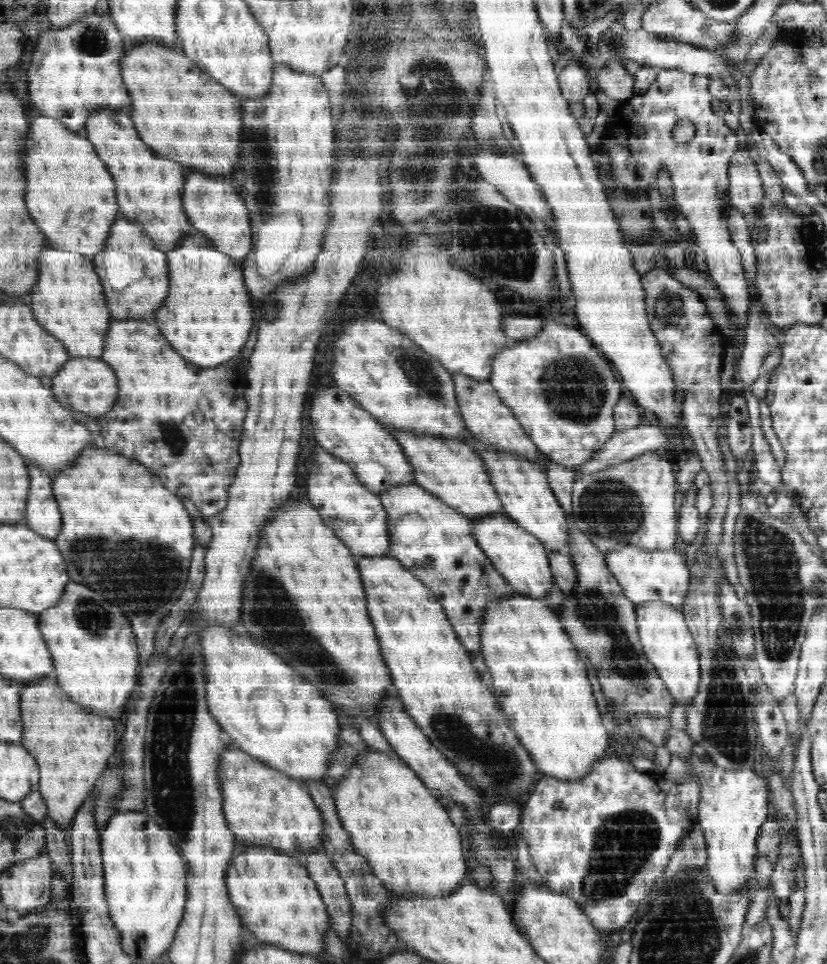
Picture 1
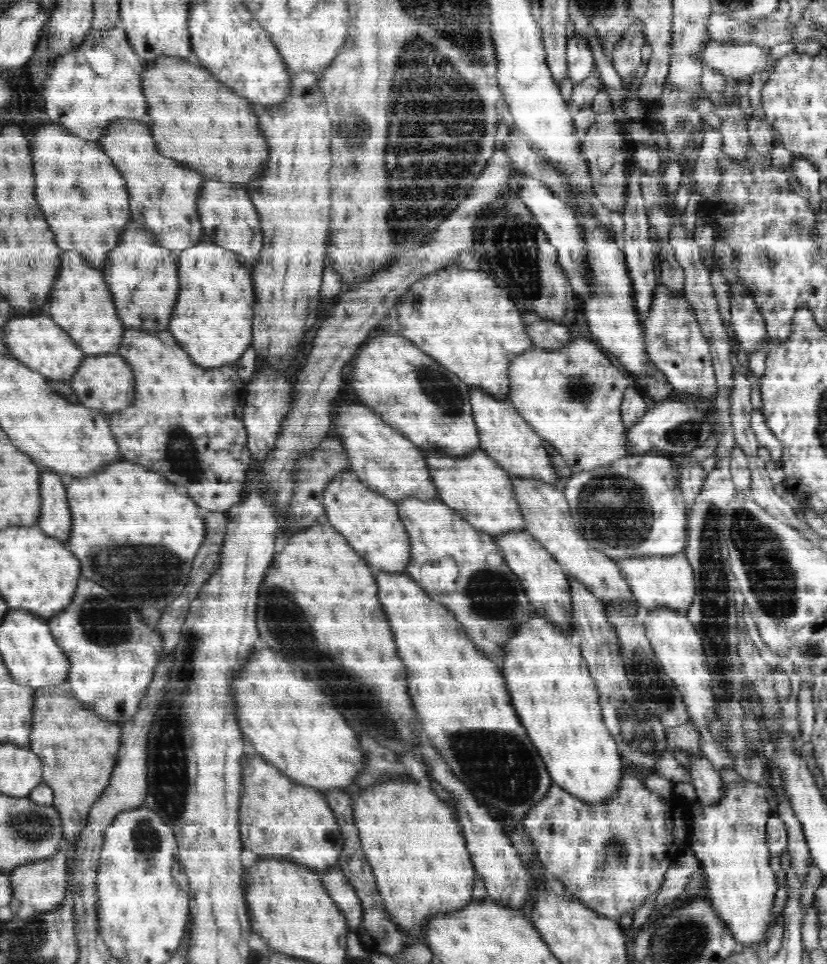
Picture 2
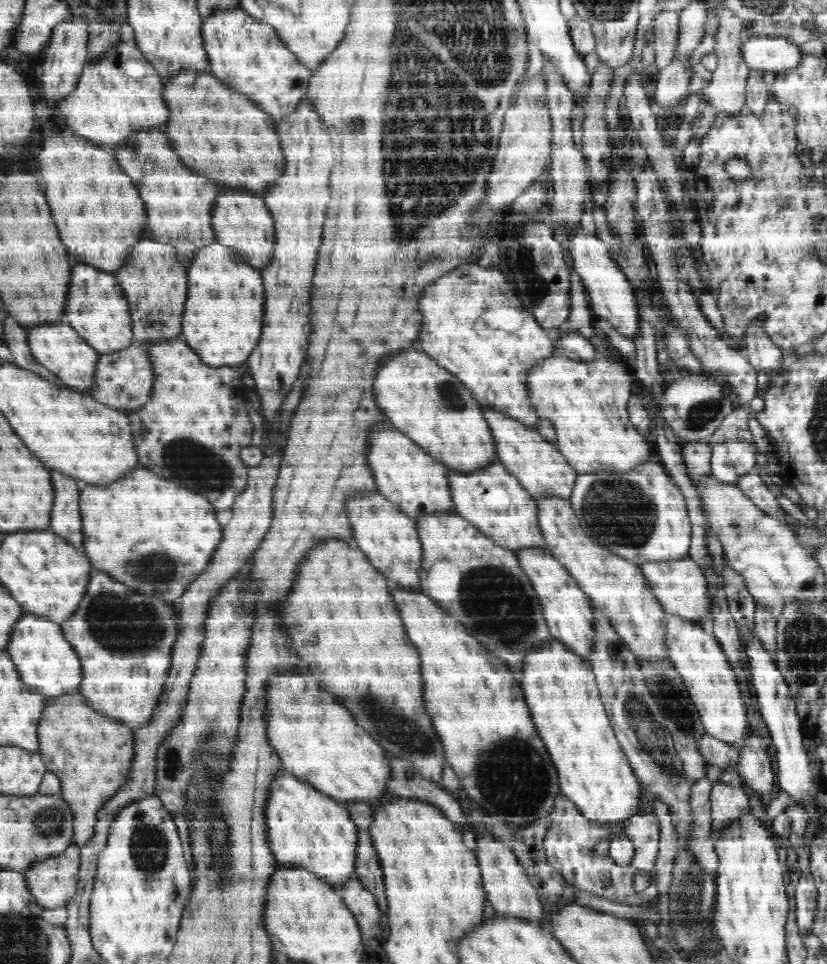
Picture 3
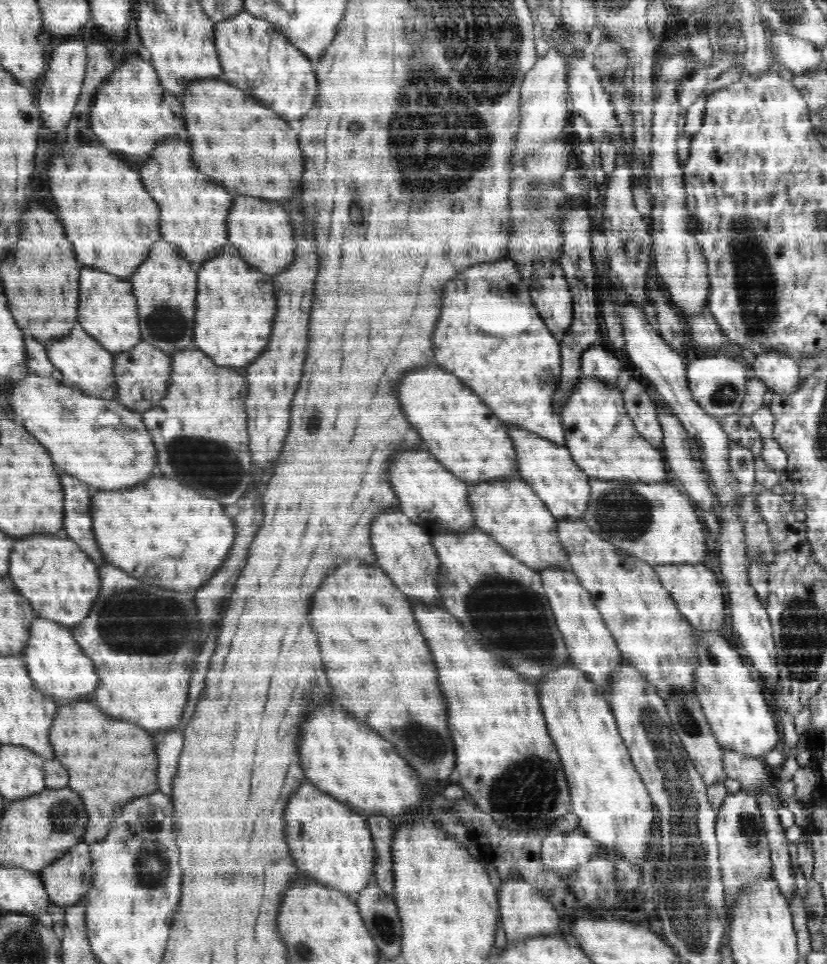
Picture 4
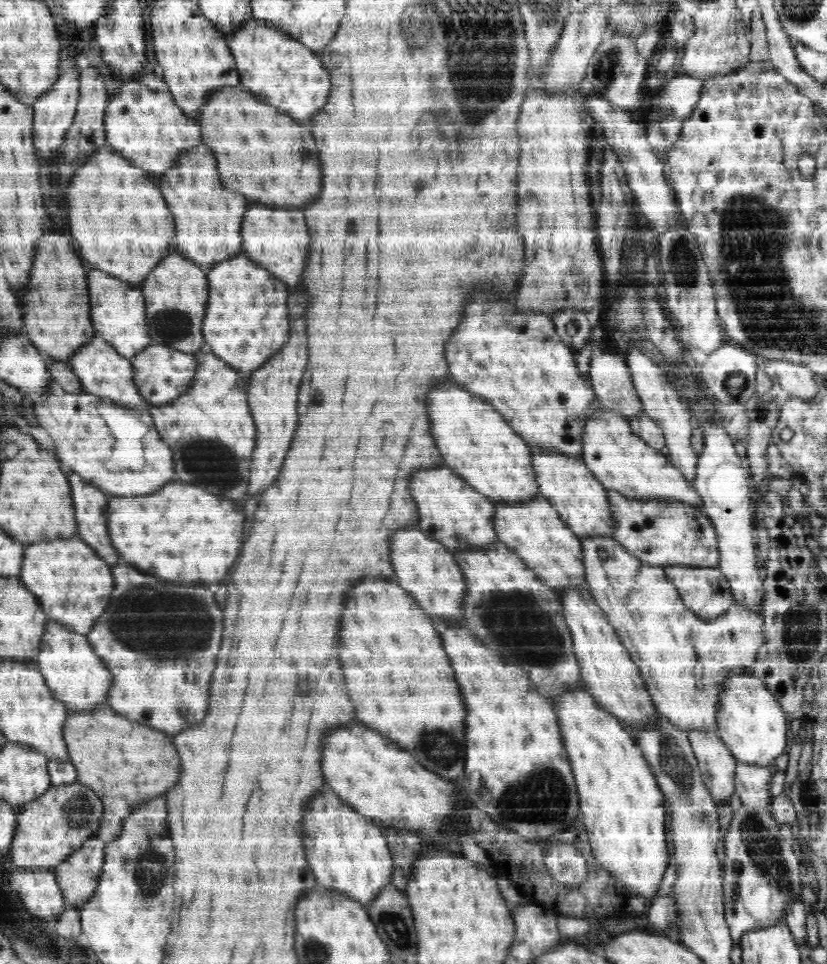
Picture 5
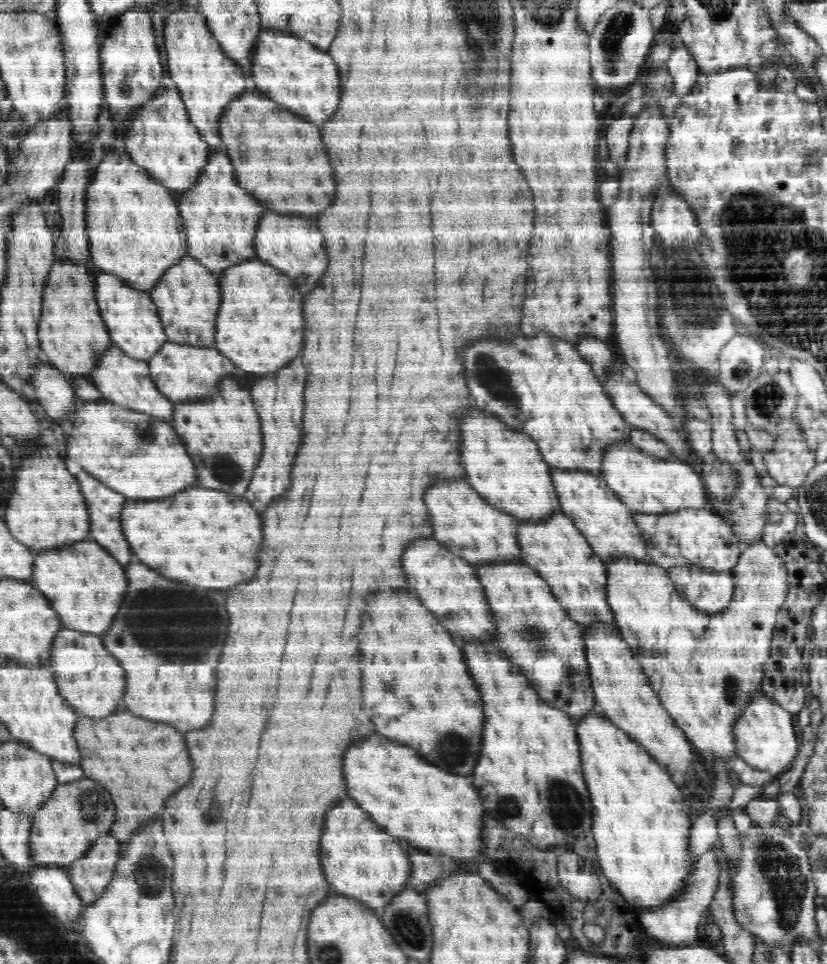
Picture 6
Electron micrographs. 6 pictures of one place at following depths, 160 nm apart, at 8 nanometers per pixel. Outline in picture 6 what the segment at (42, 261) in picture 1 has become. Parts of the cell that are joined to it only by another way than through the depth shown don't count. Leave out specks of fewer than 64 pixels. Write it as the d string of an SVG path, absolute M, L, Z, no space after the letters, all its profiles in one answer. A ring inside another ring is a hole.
M104 272L95 277L95 291L111 341L128 356L147 361L167 342L164 325L159 319L159 309L147 292L137 291L126 285L120 277Z

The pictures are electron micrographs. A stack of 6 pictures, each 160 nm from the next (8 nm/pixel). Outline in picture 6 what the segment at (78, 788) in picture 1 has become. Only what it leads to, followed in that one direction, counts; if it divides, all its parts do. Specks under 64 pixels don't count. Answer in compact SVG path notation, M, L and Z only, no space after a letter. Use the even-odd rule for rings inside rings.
M120 709L116 714L103 719L81 716L75 724L74 735L79 745L81 754L79 765L82 767L84 777L100 780L100 784L104 784L104 788L108 788L112 796L116 812L115 822L112 823L109 834L122 843L132 838L144 824L154 820L154 816L160 814L160 810L164 808L166 798L176 790L180 790L192 776L190 758L184 748L184 733L180 733L171 724L148 720Z

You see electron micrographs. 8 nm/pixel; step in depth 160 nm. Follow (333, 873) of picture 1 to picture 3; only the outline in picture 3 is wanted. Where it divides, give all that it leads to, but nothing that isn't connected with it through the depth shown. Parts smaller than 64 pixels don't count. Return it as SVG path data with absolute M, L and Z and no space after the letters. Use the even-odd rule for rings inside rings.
M355 878L348 879L338 891L341 893L343 903L354 914L363 938L372 938L384 944L386 940L383 940L380 930L381 910L376 904L376 897Z

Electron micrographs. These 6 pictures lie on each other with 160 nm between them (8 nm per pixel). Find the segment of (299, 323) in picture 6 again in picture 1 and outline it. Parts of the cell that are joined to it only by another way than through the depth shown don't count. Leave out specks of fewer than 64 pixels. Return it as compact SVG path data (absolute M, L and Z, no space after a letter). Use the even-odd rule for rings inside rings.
M202 233L186 234L167 252L168 297L155 312L154 320L166 340L188 362L212 368L238 356L252 326L249 290L241 262L220 252Z

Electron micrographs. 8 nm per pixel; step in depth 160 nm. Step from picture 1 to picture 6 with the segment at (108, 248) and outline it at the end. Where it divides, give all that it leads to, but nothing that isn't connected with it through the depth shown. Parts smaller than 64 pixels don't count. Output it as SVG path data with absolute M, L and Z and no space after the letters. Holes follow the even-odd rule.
M183 256L174 266L164 271L162 278L148 292L159 309L159 319L163 323L167 342L214 347L214 326L216 312L220 306L221 288L219 279L213 272L191 256Z

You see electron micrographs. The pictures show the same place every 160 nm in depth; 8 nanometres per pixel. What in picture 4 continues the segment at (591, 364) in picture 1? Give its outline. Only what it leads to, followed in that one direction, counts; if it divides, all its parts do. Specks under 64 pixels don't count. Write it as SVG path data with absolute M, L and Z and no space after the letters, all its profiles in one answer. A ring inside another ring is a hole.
M580 377L562 409L566 447L575 463L590 477L630 483L674 481L661 449L649 444L627 415L622 391L596 377Z

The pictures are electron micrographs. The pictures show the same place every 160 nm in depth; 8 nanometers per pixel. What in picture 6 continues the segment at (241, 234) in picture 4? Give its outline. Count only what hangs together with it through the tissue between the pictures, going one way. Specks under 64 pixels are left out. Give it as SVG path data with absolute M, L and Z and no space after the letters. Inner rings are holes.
M267 211L262 216L260 226L255 233L255 256L274 266L286 276L290 276L295 281L296 290L306 294L318 286L323 272L326 271L324 242L320 228L316 228L312 220L304 220L298 215L283 215Z

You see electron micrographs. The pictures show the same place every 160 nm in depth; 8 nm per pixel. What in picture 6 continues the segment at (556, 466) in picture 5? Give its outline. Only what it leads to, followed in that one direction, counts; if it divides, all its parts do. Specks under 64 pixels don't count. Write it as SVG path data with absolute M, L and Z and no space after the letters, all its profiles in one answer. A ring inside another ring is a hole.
M551 467L551 477L552 484L555 485L559 495L560 511L574 521L576 528L579 528L579 531L585 536L596 555L603 561L628 558L652 564L651 557L647 553L650 546L647 544L646 537L639 531L638 524L633 520L631 508L615 495L604 479L588 471L562 471L554 467Z

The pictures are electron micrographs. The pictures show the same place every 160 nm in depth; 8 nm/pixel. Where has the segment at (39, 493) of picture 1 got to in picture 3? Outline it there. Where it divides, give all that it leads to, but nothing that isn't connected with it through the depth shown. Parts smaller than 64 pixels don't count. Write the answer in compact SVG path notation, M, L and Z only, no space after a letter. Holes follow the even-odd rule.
M62 472L52 474L52 484L56 484L56 500L52 508L49 529L72 546L82 550L83 526L80 510L78 510L80 488L76 480L72 480Z

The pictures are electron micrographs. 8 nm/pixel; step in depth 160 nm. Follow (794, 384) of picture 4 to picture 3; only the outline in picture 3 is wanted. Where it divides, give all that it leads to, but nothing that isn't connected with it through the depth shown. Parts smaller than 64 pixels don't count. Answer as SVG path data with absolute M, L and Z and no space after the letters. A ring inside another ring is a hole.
M754 322L747 328L746 339L743 340L744 353L749 363L756 370L767 371L774 375L782 362L783 349L772 342L768 334L761 330L758 323Z

